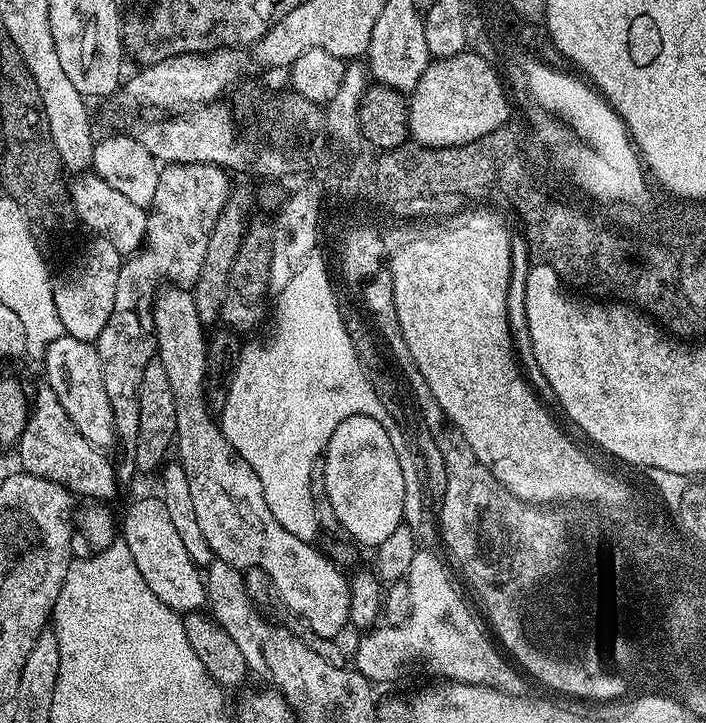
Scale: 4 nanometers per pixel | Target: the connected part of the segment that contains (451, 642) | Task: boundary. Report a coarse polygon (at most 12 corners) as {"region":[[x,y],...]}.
{"region":[[417,551],[412,616],[361,635],[380,686],[428,660],[458,684],[525,695],[525,677],[468,616],[449,565]]}

